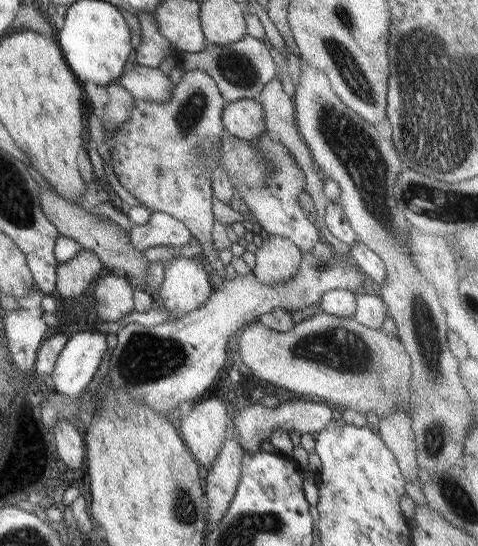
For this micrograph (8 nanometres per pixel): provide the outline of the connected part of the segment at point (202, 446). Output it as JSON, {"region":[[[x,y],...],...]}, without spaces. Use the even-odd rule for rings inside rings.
{"region":[[[209,398],[197,400],[190,414],[181,418],[181,437],[186,448],[208,471],[228,438],[231,420],[227,415],[226,402]]]}

